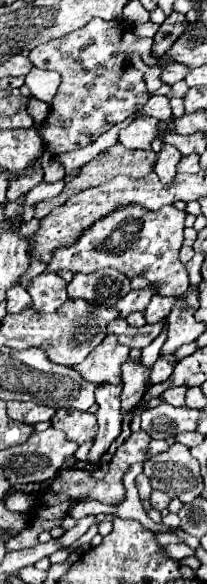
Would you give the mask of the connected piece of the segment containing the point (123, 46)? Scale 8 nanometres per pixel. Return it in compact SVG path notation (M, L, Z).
M94 18L84 28L48 44L40 44L30 52L28 58L34 66L56 70L62 76L60 88L50 104L50 114L38 128L48 152L60 154L82 148L92 142L92 136L102 126L124 122L144 108L150 94L144 74L130 62L132 54L140 54L150 68L160 66L160 60L152 56L152 38L138 38L124 20L110 22L102 18Z

